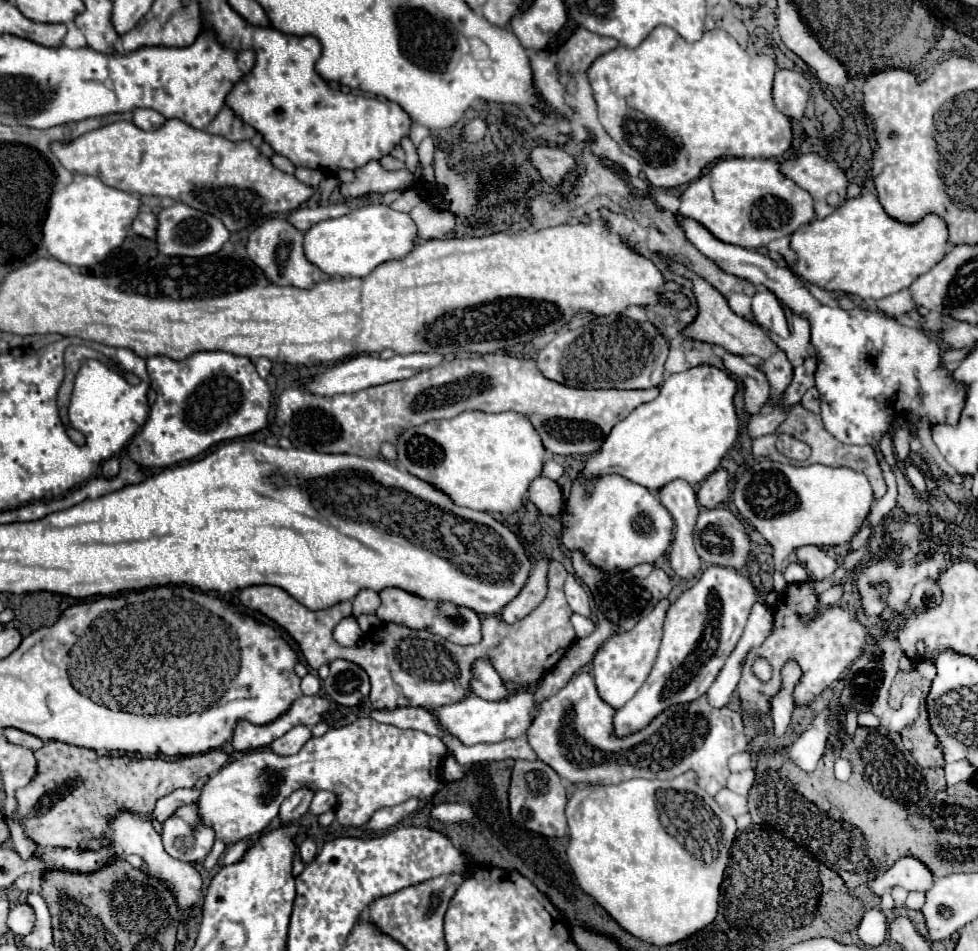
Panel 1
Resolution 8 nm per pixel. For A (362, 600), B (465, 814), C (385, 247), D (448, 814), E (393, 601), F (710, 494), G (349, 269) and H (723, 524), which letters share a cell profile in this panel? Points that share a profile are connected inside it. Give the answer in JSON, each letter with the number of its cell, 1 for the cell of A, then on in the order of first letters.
{"A":1,"B":2,"C":3,"D":2,"E":4,"F":5,"G":3,"H":6}

